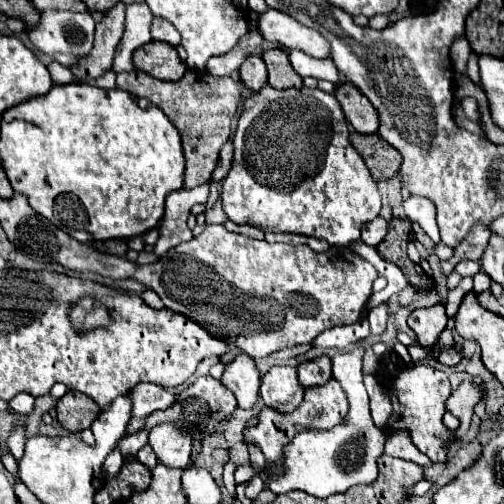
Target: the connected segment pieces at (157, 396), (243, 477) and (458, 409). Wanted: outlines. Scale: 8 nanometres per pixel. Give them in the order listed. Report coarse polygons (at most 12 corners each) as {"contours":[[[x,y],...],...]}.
{"contours":[[[138,383],[130,391],[132,417],[172,405],[174,395],[154,383]],[[252,465],[236,467],[234,481],[244,483],[254,475],[268,475],[268,471],[256,471]],[[464,381],[446,399],[446,411],[460,419],[454,440],[470,427],[474,405],[480,401],[480,387]]]}

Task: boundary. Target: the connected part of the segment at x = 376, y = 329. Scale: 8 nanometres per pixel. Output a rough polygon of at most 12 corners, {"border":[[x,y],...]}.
{"border":[[386,305],[368,313],[370,331],[382,335],[386,329]]}

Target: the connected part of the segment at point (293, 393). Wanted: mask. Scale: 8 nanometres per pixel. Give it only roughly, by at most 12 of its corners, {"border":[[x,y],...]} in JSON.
{"border":[[276,365],[262,377],[266,407],[288,413],[302,403],[294,367]]}

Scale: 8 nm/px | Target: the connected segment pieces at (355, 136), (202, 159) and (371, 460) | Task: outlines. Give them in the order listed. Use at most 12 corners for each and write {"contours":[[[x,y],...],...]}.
{"contours":[[[352,131],[350,143],[362,155],[374,181],[398,173],[400,153],[376,133]],[[122,71],[180,131],[184,187],[208,183],[242,83],[186,71],[174,83]],[[364,347],[332,359],[344,425],[298,433],[274,493],[344,493],[378,477],[386,435],[362,383]]]}

